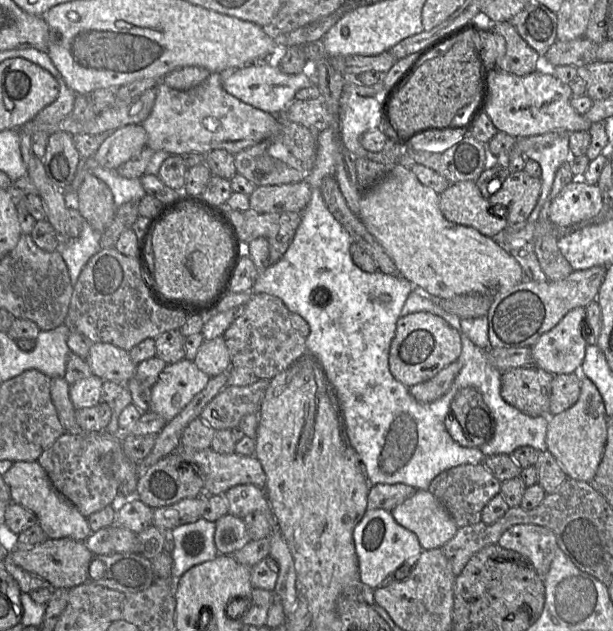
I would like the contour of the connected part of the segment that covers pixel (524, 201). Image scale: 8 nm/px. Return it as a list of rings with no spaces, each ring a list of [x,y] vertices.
[[[525,171],[510,173],[501,188],[491,195],[489,202],[506,207],[509,224],[523,223],[535,208],[541,187],[541,178],[532,177]]]

